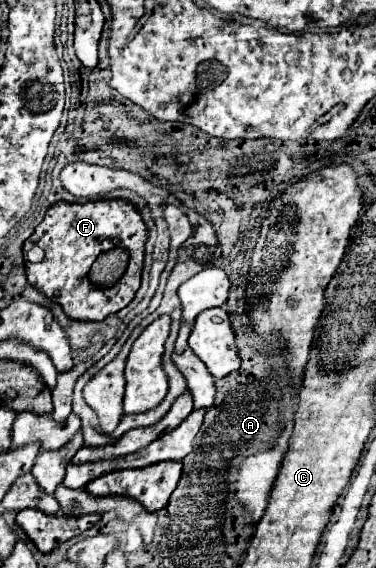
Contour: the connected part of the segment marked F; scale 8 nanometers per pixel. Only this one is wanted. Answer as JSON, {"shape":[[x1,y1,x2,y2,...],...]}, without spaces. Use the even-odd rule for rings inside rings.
{"shape":[[100,200,88,204,58,202,46,212,42,224,24,242,24,252,28,252,32,246,44,248,42,262,38,264,26,262,26,278,48,300,58,302,64,314,70,316,70,320,104,320,106,316,122,310,134,298,140,286,144,242,146,242,146,226,138,210,130,202,122,202,122,200,112,200,112,202],[122,248,130,252,130,262,128,262,128,252],[88,270,90,270,90,280,86,278]]}

